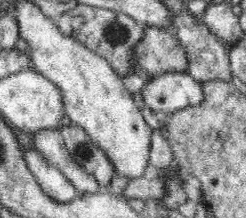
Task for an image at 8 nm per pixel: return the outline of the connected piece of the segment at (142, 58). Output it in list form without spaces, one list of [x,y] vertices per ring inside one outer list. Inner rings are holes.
[[[157,26],[143,27],[143,39],[133,49],[133,64],[142,75],[187,72],[189,67],[181,42],[172,31]]]

